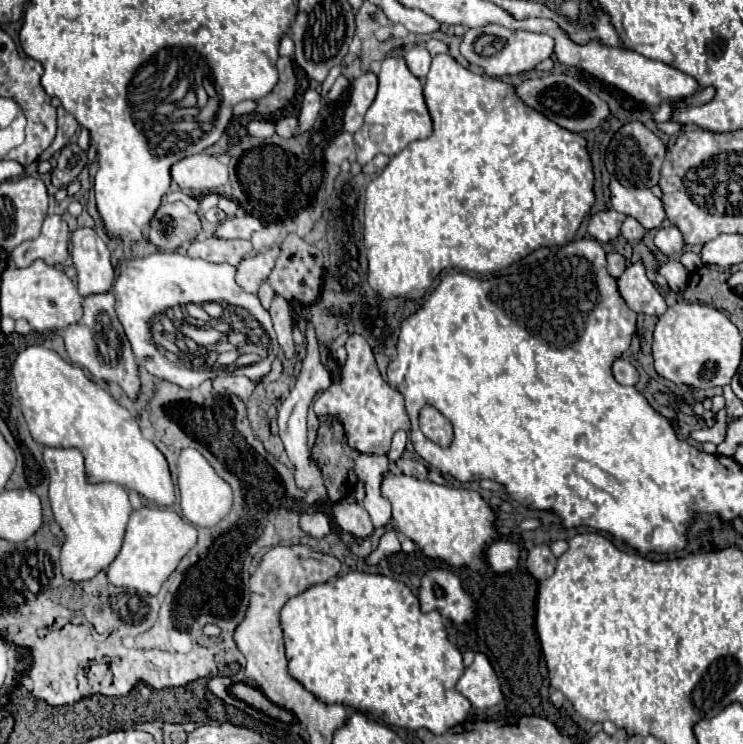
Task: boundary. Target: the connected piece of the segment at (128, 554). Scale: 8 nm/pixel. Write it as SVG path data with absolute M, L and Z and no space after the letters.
M144 506L142 510L136 510L130 516L122 550L106 570L108 580L114 586L156 596L160 586L176 570L180 560L194 548L194 544L196 544L196 528L192 524L182 520L170 508Z

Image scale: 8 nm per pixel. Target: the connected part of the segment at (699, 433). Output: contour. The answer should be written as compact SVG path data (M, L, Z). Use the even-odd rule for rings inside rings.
M722 408L717 414L717 422L713 427L693 431L689 436L700 443L712 442L718 445L725 439L727 420L725 408Z

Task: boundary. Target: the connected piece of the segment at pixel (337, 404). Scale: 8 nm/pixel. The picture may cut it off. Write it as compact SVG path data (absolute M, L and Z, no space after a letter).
M350 334L346 340L348 360L342 368L340 382L332 384L314 402L316 416L332 416L342 422L348 444L362 454L386 454L396 430L410 430L410 420L404 408L404 398L390 388L378 372L372 348L360 334Z

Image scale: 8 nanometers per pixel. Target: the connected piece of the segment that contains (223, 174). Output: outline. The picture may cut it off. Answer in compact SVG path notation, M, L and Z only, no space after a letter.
M202 152L172 166L172 180L182 188L208 194L228 182L228 166Z

